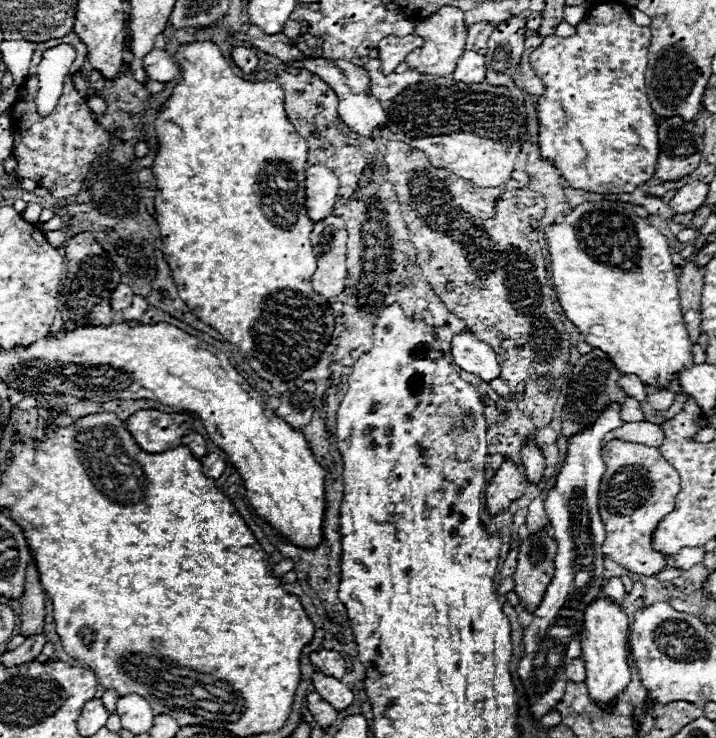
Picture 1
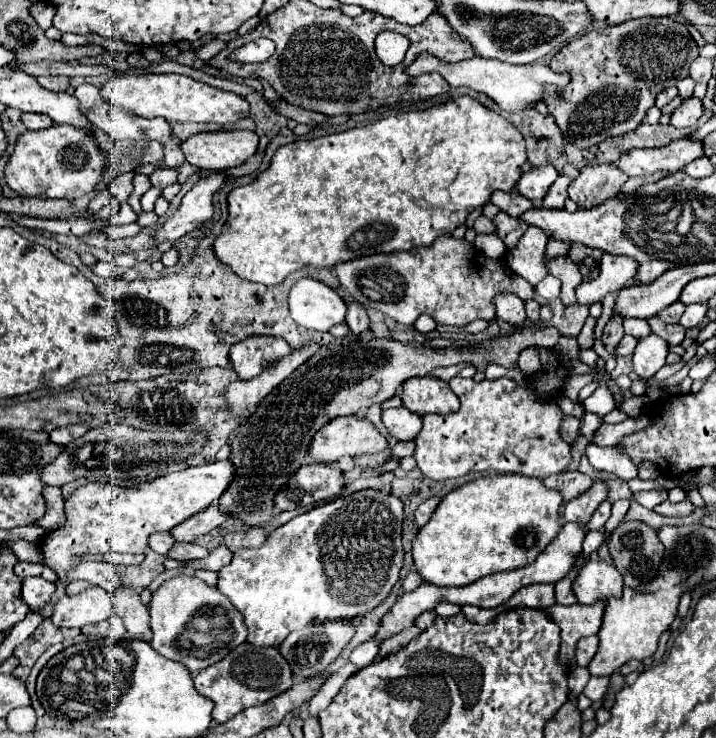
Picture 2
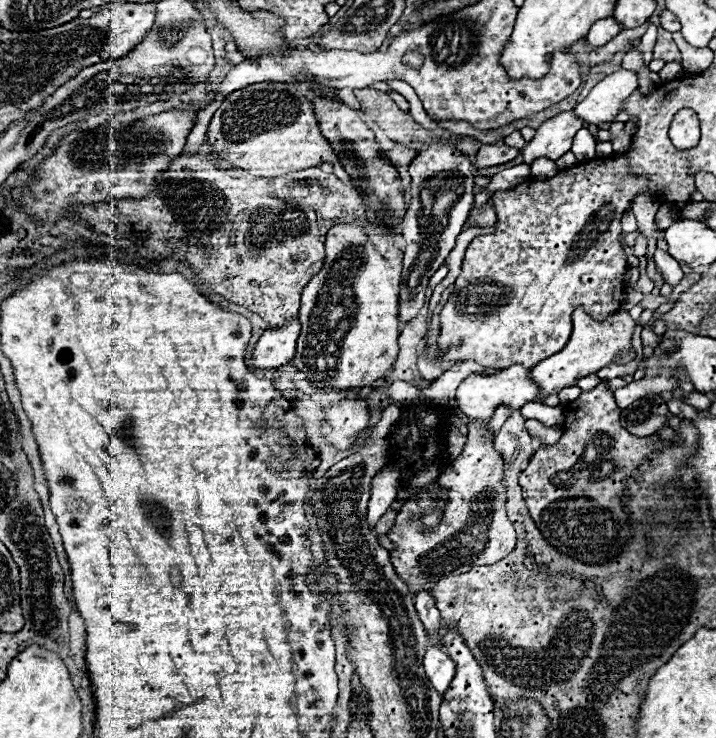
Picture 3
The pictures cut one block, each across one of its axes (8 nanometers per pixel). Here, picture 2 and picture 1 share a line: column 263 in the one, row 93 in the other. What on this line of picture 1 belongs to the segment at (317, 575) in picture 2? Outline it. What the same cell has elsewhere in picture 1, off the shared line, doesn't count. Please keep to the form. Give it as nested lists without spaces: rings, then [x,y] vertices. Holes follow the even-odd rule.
[[[618,2],[592,6],[576,28],[578,32],[570,38],[560,38],[556,34],[546,36],[540,48],[536,48],[530,56],[530,64],[546,88],[538,102],[540,152],[556,164],[572,188],[598,194],[634,192],[638,186],[654,178],[660,156],[658,126],[644,84],[650,30],[646,26],[638,26],[628,14],[628,8]]]

